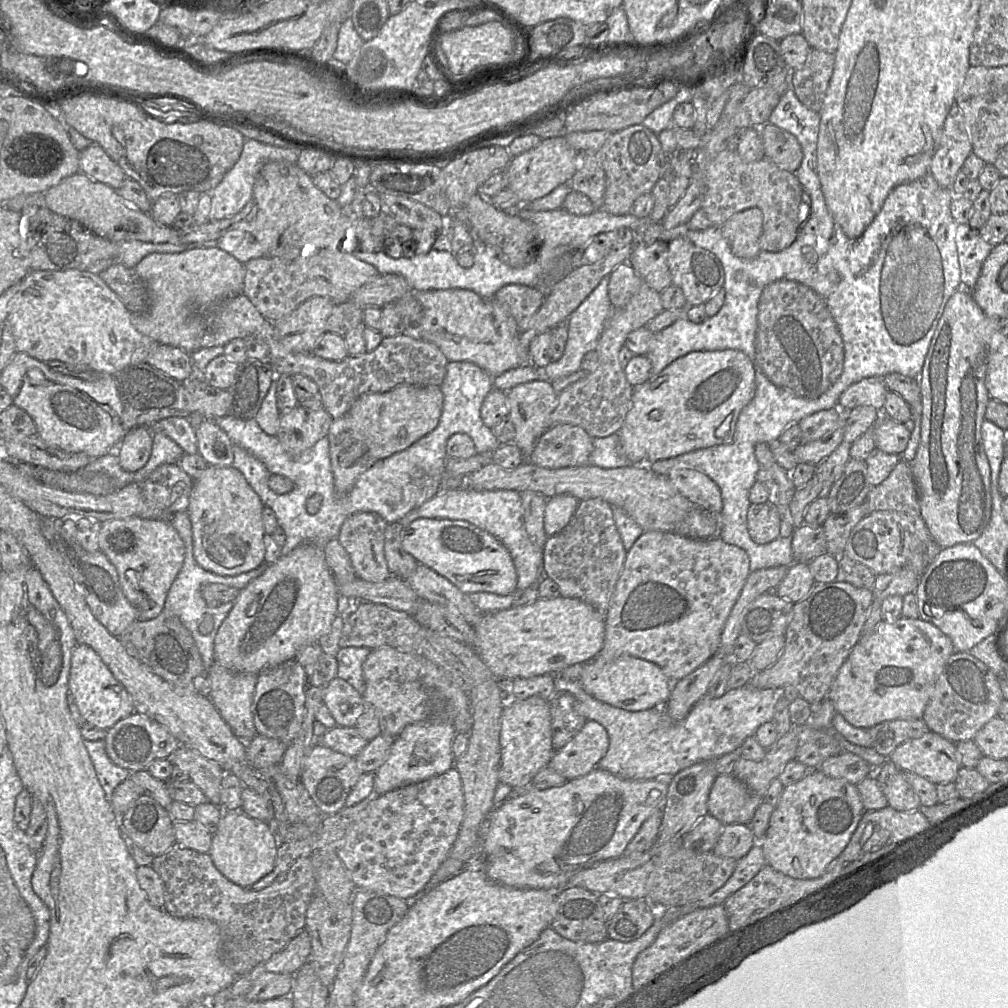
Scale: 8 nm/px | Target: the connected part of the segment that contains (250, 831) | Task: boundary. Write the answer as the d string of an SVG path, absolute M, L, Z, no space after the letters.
M241 810L223 811L217 830L213 833L208 854L215 867L228 880L239 886L251 886L274 868L278 851L277 841L269 824L254 819Z

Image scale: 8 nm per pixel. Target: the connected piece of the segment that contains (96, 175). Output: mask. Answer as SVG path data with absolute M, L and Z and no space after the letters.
M95 143L80 152L79 171L113 189L119 189L127 178L122 168Z

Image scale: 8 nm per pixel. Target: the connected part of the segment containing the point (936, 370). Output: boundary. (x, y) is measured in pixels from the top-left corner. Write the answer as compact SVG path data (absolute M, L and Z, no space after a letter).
M961 287L944 308L922 369L921 439L910 467L918 491L921 517L931 537L941 548L972 543L981 536L991 519L991 470L981 428L991 399L986 386L991 341L1003 323L1000 319L987 316L973 299L972 291Z

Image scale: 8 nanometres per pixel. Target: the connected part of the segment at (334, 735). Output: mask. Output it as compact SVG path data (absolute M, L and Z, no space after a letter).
M335 727L316 739L314 743L350 757L355 757L369 743L355 727Z

